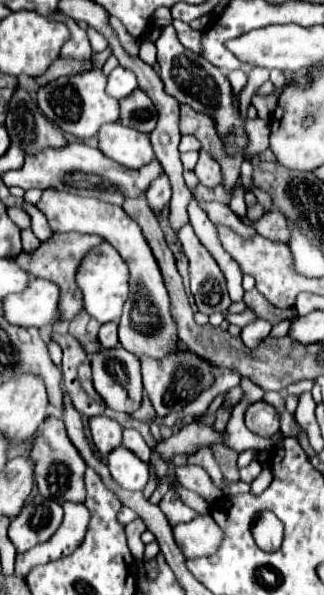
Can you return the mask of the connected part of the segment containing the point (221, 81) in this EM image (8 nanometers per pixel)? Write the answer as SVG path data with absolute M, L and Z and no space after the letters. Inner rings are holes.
M174 26L162 28L160 38L156 40L158 48L158 64L160 64L160 78L164 82L164 92L172 94L180 104L188 104L200 114L206 114L214 120L218 136L224 144L224 154L226 156L240 156L242 160L250 160L246 148L248 148L248 136L244 130L244 118L240 114L240 108L234 104L234 94L228 78L224 76L222 70L212 68L212 64L204 62L204 58L188 48L184 48L176 36ZM214 72L214 78L212 78Z

